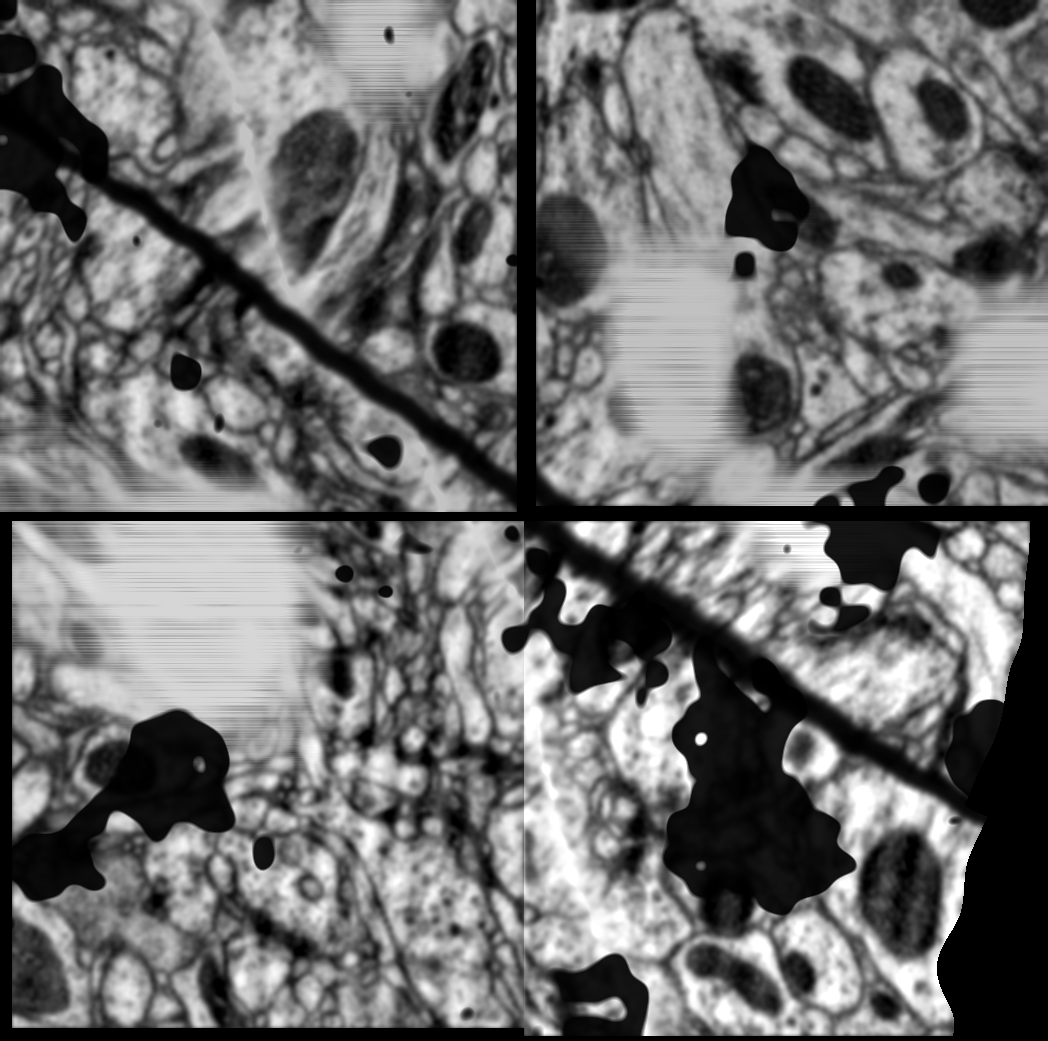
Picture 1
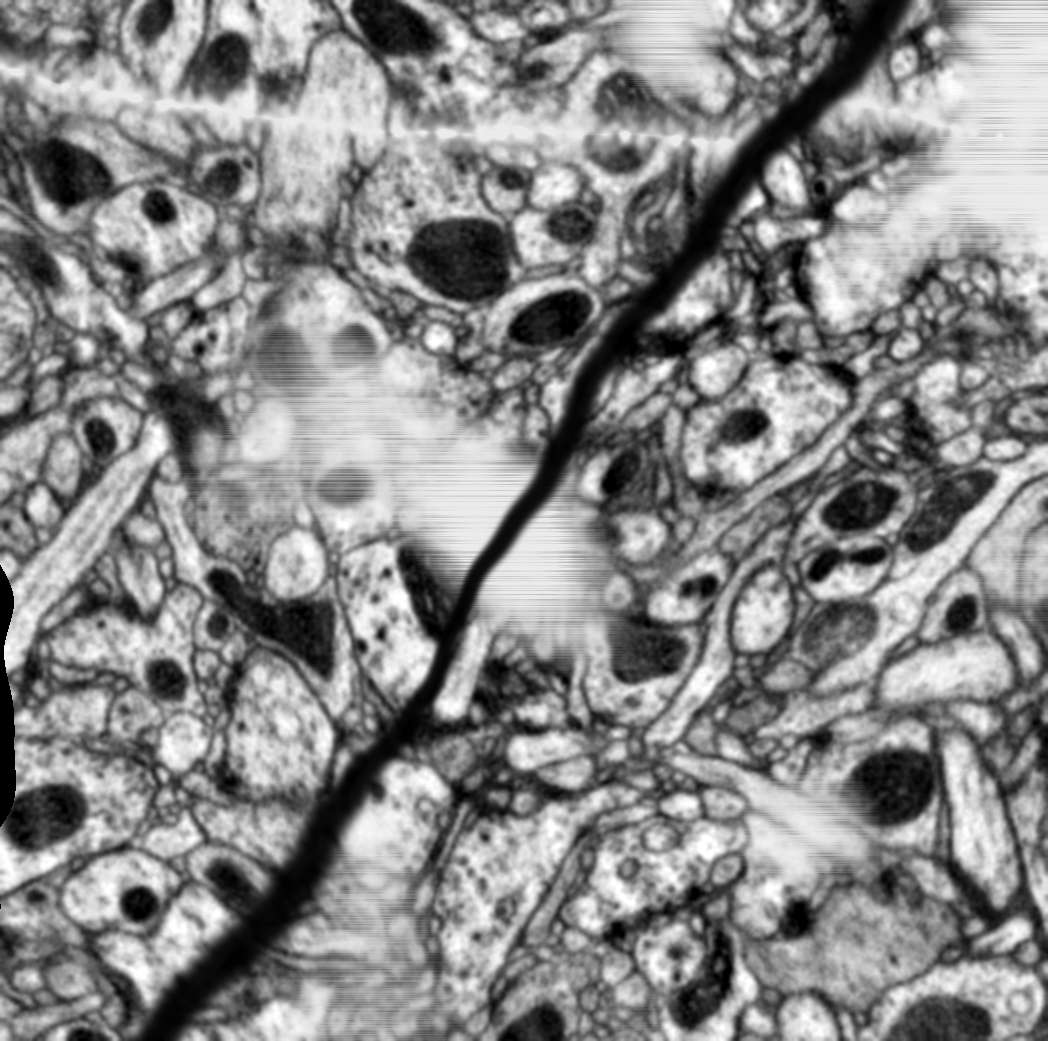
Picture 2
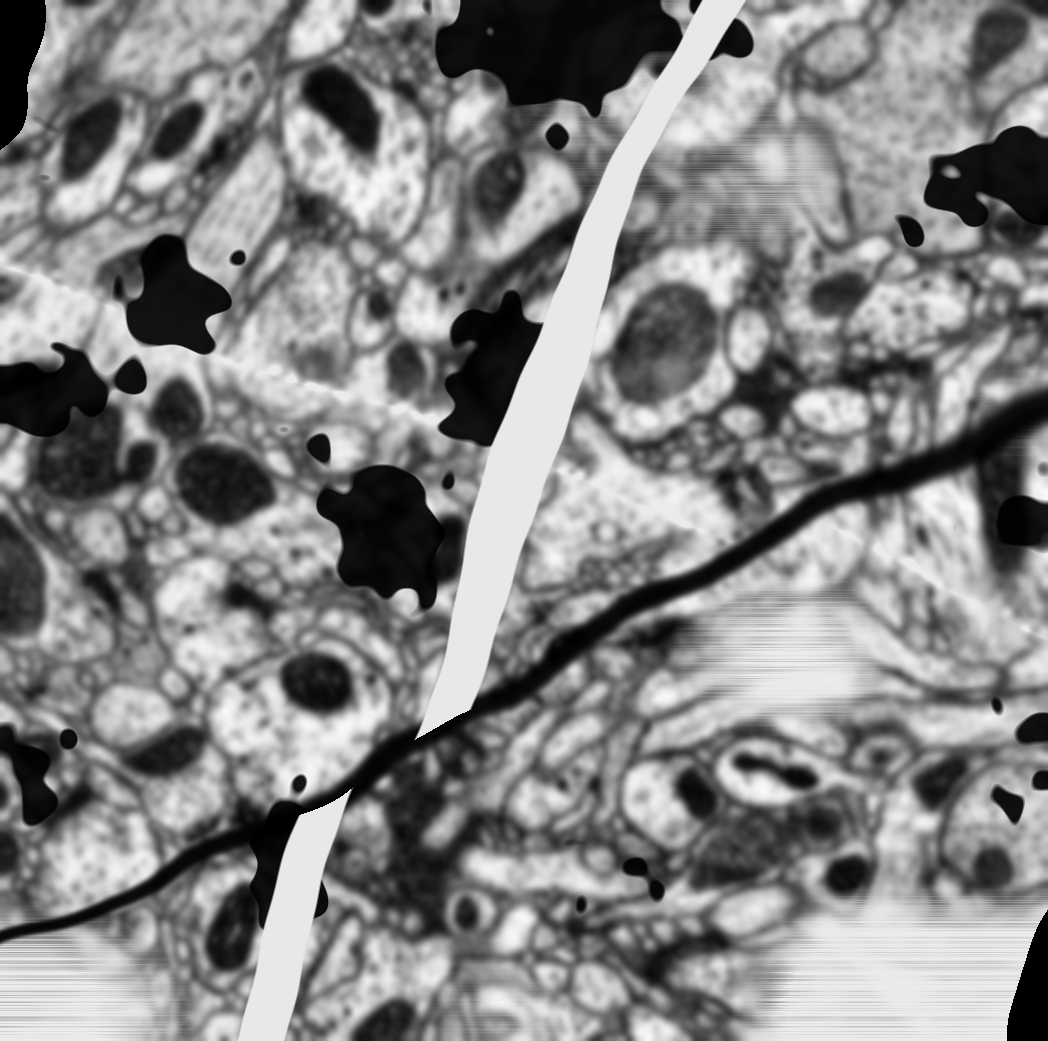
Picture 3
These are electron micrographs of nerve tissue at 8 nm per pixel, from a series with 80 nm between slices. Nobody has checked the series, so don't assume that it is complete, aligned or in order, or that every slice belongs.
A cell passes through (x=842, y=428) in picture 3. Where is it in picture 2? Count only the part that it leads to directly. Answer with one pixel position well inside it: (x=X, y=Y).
(x=861, y=206)

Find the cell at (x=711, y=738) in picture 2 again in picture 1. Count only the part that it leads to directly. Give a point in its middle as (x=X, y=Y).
(x=286, y=746)

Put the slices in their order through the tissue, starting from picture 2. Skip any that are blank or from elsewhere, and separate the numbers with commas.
2, 1, 3

